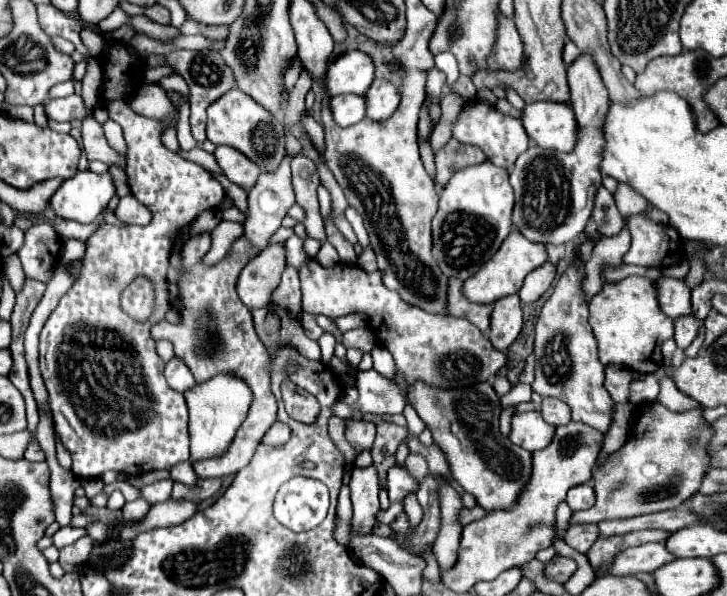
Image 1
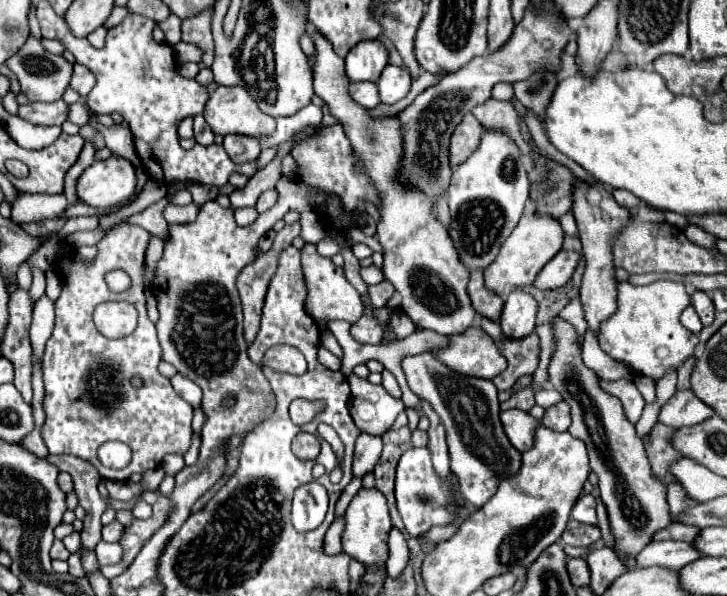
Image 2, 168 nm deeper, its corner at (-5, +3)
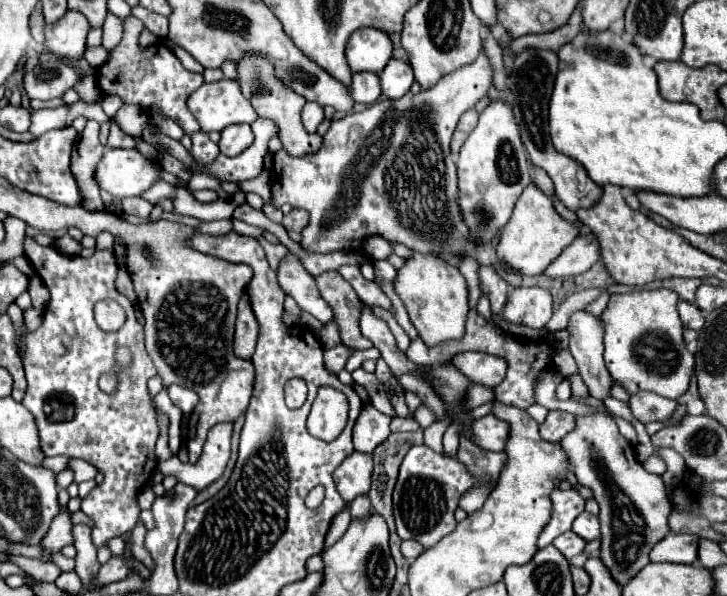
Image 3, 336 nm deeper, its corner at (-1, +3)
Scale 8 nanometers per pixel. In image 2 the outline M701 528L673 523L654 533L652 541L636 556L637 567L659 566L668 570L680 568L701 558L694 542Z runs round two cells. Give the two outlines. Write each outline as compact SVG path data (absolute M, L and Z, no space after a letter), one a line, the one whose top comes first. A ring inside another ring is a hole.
M671 522L665 528L657 530L653 535L652 541L673 540L688 542L688 544L694 545L699 532L701 532L701 528L697 528L696 526Z
M651 541L636 556L637 567L659 566L668 570L679 571L680 568L701 558L696 547L683 541Z

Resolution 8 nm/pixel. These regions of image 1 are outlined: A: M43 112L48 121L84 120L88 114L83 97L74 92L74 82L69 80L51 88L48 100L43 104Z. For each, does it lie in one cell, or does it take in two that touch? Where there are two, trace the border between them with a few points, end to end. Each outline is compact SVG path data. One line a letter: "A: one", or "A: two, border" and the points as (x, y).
A: two, border (75, 93), (61, 97), (48, 99)

